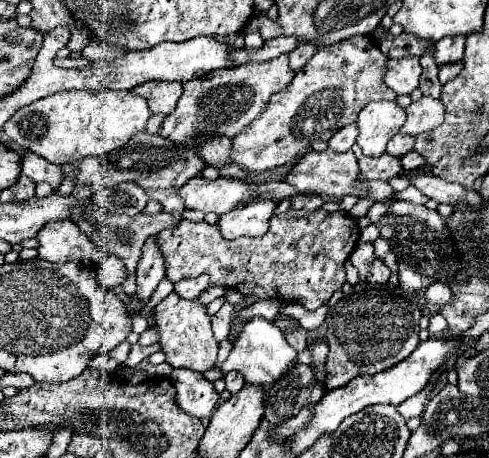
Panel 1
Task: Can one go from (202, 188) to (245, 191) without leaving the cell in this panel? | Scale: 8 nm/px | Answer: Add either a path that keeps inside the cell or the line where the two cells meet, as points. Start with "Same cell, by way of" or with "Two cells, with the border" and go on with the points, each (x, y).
Same cell, by way of (223, 197)

